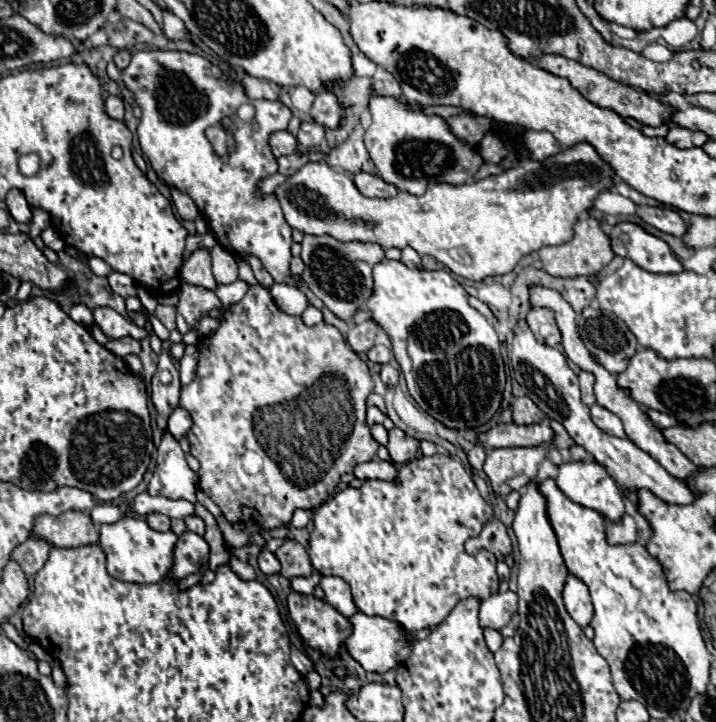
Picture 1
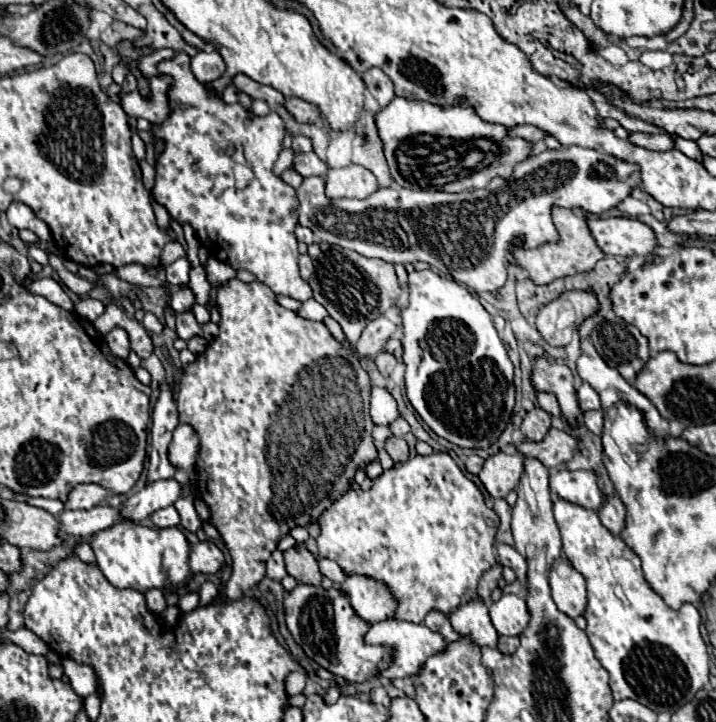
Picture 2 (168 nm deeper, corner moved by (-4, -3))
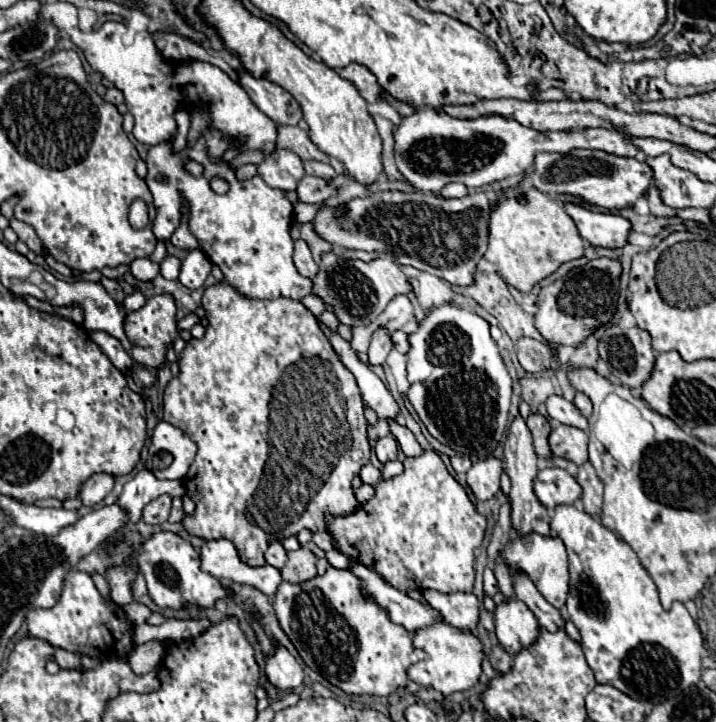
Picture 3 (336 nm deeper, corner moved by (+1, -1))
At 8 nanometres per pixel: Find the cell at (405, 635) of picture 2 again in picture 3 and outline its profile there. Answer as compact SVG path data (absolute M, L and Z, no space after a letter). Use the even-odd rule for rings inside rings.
M437 623L429 625L425 629L417 629L413 635L413 647L423 649L427 653L427 659L413 663L407 669L407 677L423 687L433 687L435 691L443 693L445 697L455 693L455 691L465 691L471 689L473 685L479 683L481 677L481 643L473 633L463 633L447 623Z

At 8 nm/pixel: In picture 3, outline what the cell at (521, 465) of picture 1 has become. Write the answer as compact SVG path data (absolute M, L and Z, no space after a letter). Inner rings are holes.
M497 457L481 459L467 471L467 485L475 493L477 501L487 501L499 491L501 473L503 473L503 461Z

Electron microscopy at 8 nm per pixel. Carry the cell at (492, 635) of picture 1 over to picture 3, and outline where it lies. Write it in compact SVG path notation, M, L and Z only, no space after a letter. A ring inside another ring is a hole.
M421 591L427 603L443 617L445 623L471 633L479 625L481 601L473 593L451 593L443 595L439 591Z

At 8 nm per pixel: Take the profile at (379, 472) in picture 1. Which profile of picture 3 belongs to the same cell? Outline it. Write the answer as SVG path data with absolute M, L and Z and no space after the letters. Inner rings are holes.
M367 463L367 465L363 465L363 467L361 467L359 477L361 477L361 481L363 481L363 483L375 485L375 483L381 479L381 471L379 471L377 467L373 467L371 463Z

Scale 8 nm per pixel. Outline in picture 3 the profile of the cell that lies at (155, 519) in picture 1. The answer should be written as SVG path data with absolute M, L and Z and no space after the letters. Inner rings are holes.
M161 495L161 497L157 497L157 499L153 499L151 503L145 505L143 519L149 525L161 525L169 519L169 509L171 509L171 497Z

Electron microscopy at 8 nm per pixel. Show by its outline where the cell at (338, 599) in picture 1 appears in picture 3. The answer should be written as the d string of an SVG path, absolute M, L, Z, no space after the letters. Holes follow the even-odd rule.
M355 563L351 567L353 575L361 581L361 589L363 593L375 601L377 605L381 605L381 609L385 609L385 613L389 615L389 619L409 631L433 625L435 621L439 621L439 613L433 611L429 605L423 605L415 599L411 599L409 595L401 593L399 589L387 585L375 571L367 569L361 563Z

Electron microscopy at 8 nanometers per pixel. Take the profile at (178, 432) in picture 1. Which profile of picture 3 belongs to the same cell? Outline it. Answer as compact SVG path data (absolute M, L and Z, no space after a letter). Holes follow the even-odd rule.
M159 421L153 431L149 453L151 457L157 457L159 453L169 453L173 457L167 467L153 471L159 479L183 479L197 453L197 445L181 429Z

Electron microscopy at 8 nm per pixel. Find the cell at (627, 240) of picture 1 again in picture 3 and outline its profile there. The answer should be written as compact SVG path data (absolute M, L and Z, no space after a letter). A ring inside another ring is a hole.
M567 203L565 211L575 221L581 237L585 241L589 241L591 245L617 249L617 247L625 247L629 243L631 225L625 217L613 215L613 213L589 211L589 209L583 209L573 203Z

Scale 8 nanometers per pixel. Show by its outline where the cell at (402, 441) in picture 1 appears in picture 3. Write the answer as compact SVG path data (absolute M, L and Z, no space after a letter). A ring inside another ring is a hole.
M383 437L375 445L375 453L377 453L377 457L379 457L381 463L395 461L397 459L397 451L399 451L399 445L397 445L395 437Z

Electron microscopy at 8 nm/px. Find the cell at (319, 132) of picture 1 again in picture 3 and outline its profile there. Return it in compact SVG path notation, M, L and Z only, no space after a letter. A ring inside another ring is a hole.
M275 149L263 163L259 163L259 175L271 187L295 191L301 177L305 177L305 169L297 153L289 149Z

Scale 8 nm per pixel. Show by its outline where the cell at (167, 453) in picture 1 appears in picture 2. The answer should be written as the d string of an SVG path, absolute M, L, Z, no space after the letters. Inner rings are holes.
M168 479L168 481L158 481L158 483L152 483L152 485L146 485L142 491L134 493L132 497L128 497L120 505L120 515L126 521L140 523L150 513L172 505L178 499L180 493L182 493L182 487L180 487L180 483L176 479Z

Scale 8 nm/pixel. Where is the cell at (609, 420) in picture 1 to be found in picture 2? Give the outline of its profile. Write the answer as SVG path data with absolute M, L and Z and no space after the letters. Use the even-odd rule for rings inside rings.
M586 411L582 413L582 421L586 425L588 431L592 431L594 435L602 433L602 423L604 423L604 411Z

